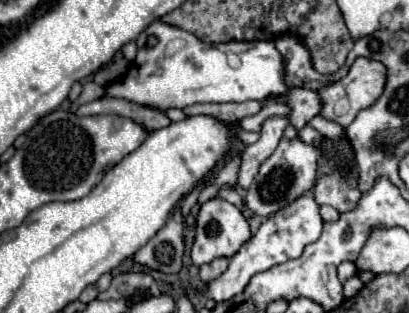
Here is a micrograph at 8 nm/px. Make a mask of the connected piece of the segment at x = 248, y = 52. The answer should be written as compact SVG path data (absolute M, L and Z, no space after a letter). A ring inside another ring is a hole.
M162 20L150 24L136 40L138 56L122 82L108 86L110 96L126 98L130 102L150 108L184 108L194 102L246 102L264 100L268 96L286 94L286 60L274 48L272 40L250 42L220 42L210 44L198 40L194 34L164 24ZM156 36L158 44L146 48L146 38Z

